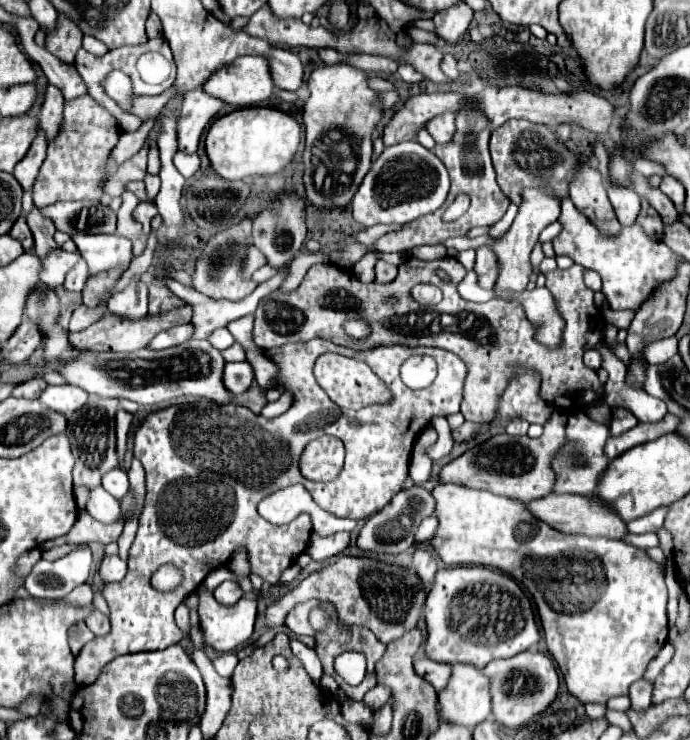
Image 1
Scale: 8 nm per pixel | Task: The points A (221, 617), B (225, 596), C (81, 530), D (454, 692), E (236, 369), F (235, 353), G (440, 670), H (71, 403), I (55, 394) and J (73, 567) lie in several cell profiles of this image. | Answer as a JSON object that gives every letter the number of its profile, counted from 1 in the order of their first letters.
{"A":1,"B":2,"C":3,"D":4,"E":5,"F":6,"G":7,"H":8,"I":8,"J":9}

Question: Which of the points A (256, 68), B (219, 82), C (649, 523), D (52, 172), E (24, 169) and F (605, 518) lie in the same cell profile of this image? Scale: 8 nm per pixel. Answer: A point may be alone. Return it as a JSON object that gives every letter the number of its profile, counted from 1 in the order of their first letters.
{"A":1,"B":1,"C":2,"D":3,"E":4,"F":5}

